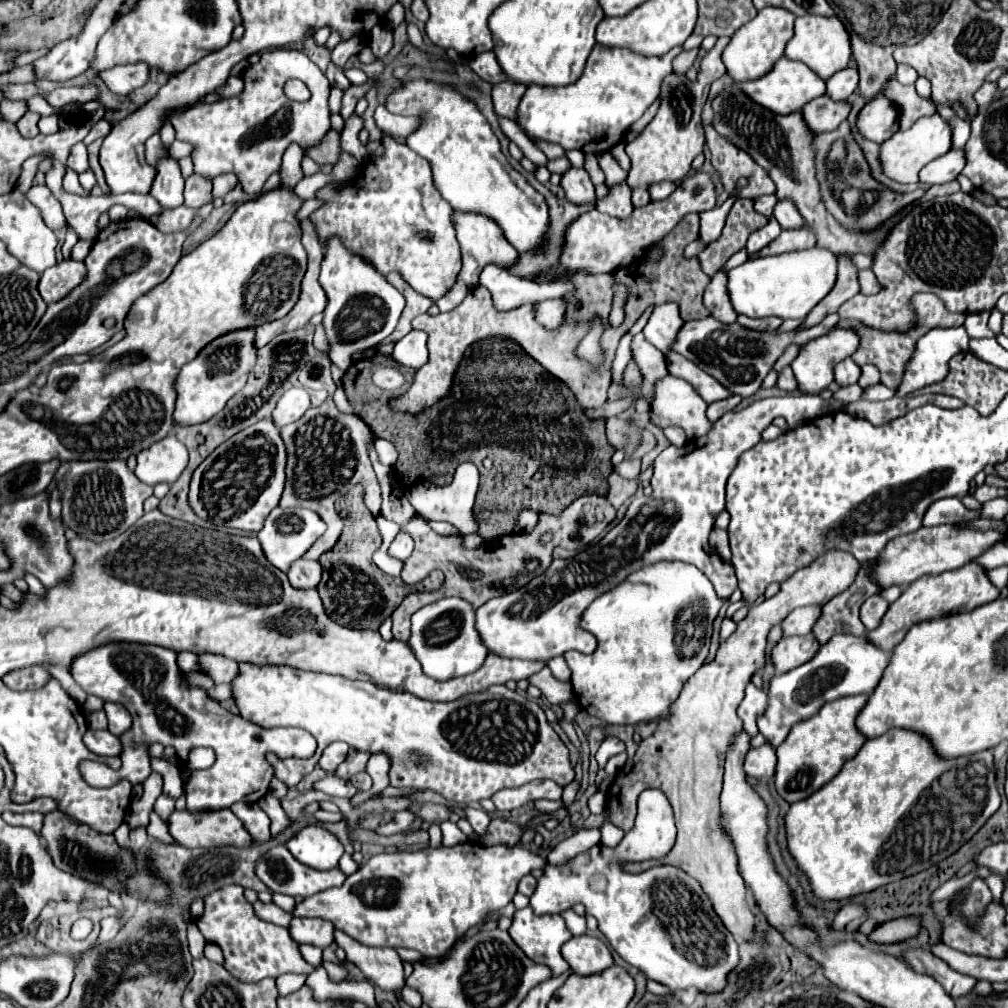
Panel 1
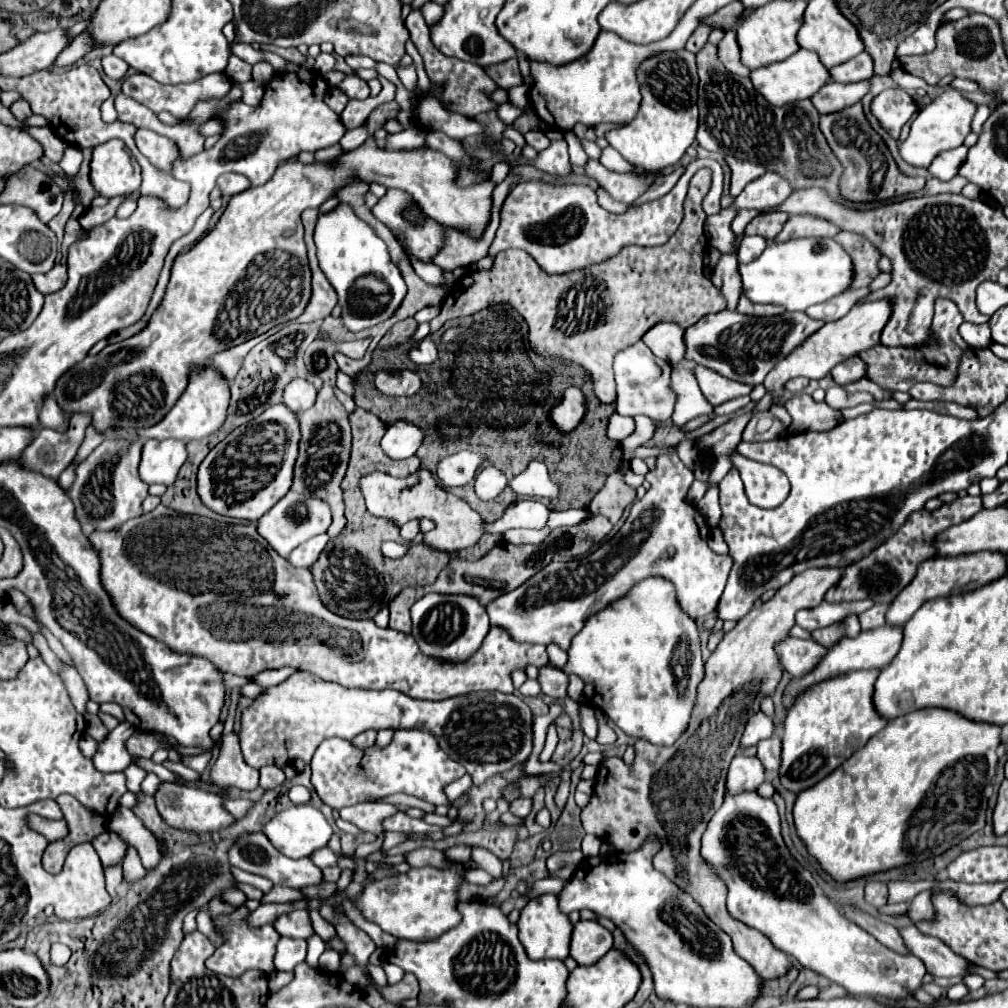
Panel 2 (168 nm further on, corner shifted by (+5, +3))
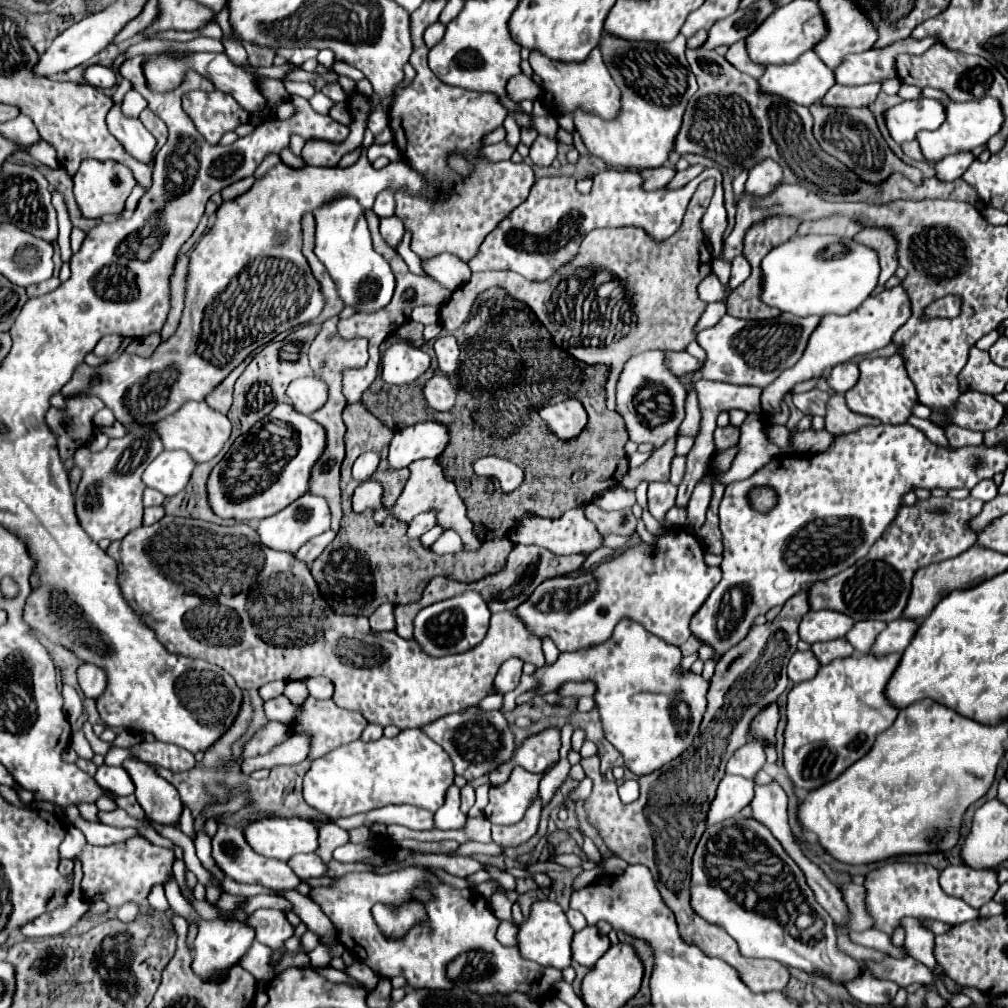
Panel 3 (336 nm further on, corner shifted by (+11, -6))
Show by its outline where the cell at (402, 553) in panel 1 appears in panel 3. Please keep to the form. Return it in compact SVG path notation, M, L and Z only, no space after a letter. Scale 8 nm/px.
M429 510L429 512L421 512L417 514L411 522L409 522L409 538L421 538L429 528L437 526L437 510Z

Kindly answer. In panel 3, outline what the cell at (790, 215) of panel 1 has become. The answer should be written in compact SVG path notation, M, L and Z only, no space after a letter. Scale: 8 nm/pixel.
M765 158L749 170L749 180L745 184L745 190L749 190L749 194L767 196L773 192L773 186L781 182L781 178L783 178L781 166L775 160Z

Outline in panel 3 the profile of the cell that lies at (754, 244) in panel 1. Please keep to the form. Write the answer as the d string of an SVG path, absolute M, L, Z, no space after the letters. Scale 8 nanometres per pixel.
M737 256L733 260L733 266L731 266L731 278L729 278L729 288L735 290L737 286L741 286L751 274L751 266L749 262L743 258L743 256Z

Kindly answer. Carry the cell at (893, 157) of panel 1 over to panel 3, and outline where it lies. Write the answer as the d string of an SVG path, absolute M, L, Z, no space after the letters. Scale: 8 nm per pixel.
M989 96L973 102L947 102L947 120L943 122L943 126L939 126L935 132L917 134L917 142L927 160L941 160L949 154L955 154L961 150L973 150L975 146L987 144L989 138L1001 130L1003 120L1005 118L1003 118L999 100Z

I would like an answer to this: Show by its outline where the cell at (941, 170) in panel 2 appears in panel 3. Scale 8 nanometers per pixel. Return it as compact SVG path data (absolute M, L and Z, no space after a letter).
M957 152L951 156L945 156L941 162L937 162L935 170L937 170L937 178L941 180L957 180L959 176L963 176L967 172L967 168L973 164L975 156L973 152Z

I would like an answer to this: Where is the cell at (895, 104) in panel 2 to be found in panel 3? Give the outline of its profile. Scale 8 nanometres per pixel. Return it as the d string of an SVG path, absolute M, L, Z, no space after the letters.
M929 98L901 102L885 112L885 122L895 142L911 142L917 140L917 132L937 130L945 122L945 102Z

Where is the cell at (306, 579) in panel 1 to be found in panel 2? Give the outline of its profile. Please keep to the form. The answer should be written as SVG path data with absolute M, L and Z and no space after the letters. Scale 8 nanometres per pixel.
M323 533L323 535L315 535L313 539L305 541L303 545L299 545L295 551L291 551L291 555L287 557L287 561L293 565L293 567L299 567L299 569L311 569L313 563L317 561L319 553L323 551L323 547L327 545L329 537Z

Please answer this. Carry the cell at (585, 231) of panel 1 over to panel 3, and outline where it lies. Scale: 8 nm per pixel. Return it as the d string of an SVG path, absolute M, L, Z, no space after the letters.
M607 168L595 176L595 186L587 196L575 190L575 178L541 178L533 184L529 198L517 206L493 232L487 234L477 250L477 256L469 260L469 268L473 272L513 270L533 282L541 282L551 278L563 264L571 262L585 234L595 228L641 226L655 240L665 240L677 232L695 188L707 178L717 178L723 182L719 168L707 168L683 188L645 190L639 172Z

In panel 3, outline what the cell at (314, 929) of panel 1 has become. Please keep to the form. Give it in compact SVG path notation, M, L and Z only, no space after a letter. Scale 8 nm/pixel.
M255 910L247 916L245 924L255 930L255 940L269 946L271 950L283 948L285 940L293 936L293 926L281 910Z

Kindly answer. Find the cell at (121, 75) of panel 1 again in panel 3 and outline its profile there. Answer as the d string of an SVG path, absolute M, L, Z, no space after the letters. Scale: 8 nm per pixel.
M91 64L83 70L83 78L87 84L95 86L95 88L113 88L117 84L117 78L115 78L115 72L105 68L105 66L99 66L99 64Z

